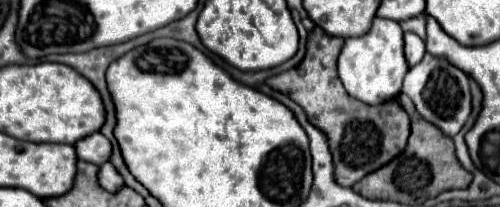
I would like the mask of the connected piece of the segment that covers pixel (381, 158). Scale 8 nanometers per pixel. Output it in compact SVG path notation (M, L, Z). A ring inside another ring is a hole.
M314 28L308 34L306 56L300 62L300 66L268 78L266 84L272 90L288 94L298 106L302 106L308 120L328 136L328 146L336 170L334 180L340 186L348 188L356 184L360 178L364 178L366 174L388 164L400 152L404 152L410 136L410 118L398 102L396 102L396 118L394 118L394 100L378 106L368 106L346 94L336 74L336 60L340 56L342 46L344 40L328 36L322 28Z

